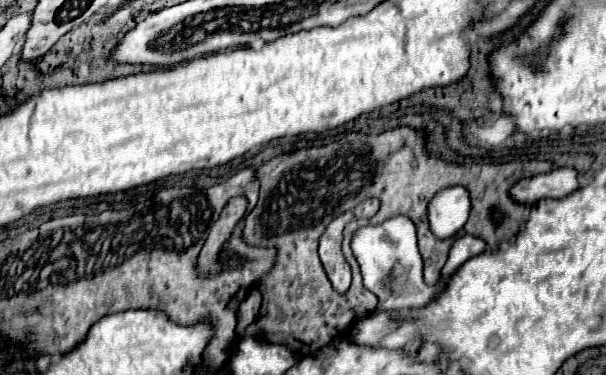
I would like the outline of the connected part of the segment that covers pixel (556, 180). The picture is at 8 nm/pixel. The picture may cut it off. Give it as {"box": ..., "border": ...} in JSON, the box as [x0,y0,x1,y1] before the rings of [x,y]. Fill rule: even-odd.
{"box":[510,167,580,203],"border":[[[562,167],[542,175],[534,175],[530,179],[522,179],[510,191],[520,203],[536,203],[538,199],[546,197],[566,197],[576,189],[580,189],[580,173],[572,167]]]}

